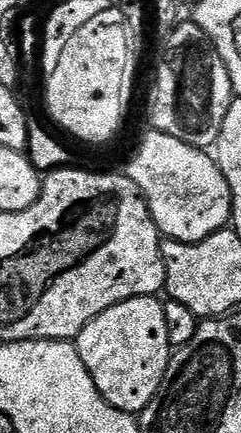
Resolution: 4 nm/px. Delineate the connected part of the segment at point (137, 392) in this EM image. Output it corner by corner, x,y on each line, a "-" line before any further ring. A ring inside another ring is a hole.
157,297
127,299
91,319
91,323
87,323
81,334
75,338
75,344
79,351
79,359
83,359
95,387
99,387
105,402
124,413
139,415
148,407
151,399
155,399
167,375
171,346
167,339
165,306

